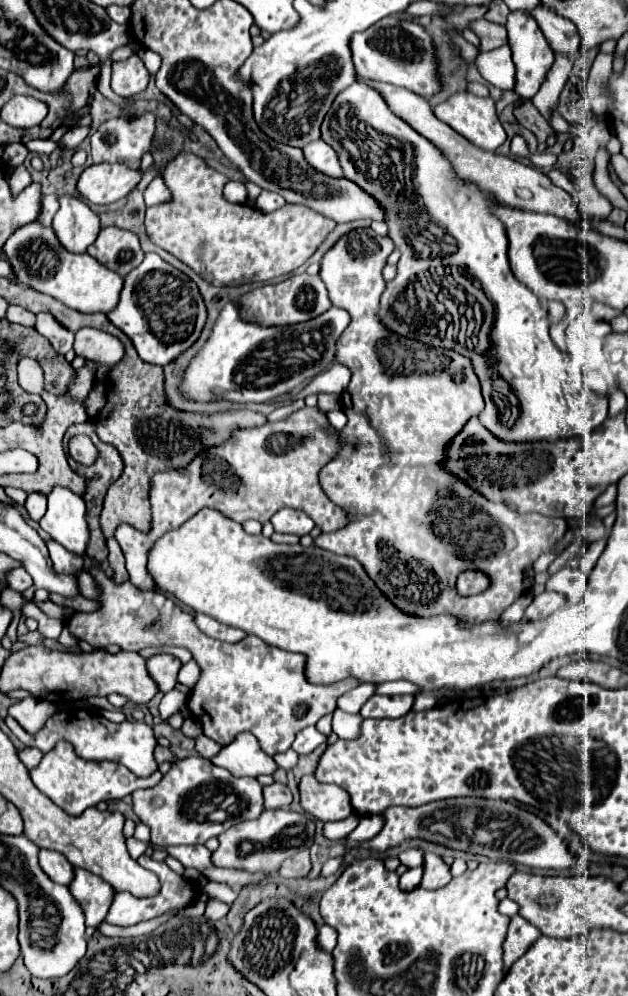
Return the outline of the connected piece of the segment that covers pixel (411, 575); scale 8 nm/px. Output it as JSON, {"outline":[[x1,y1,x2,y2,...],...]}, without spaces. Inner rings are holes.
{"outline":[[356,229,340,237,322,259,320,279,326,283,332,303,346,309,352,317,352,323,336,343,336,361,352,369,352,379,342,393,342,409,348,417,342,429,346,447,320,471,320,485,334,503,348,509,352,521,336,533,322,533,314,543,320,549,358,559,376,585,384,589,386,597,396,601,406,613,452,613,468,623,498,619,522,593,532,589,534,561,562,541,564,525,568,523,540,513,516,513,504,503,490,503,440,469,440,449,448,445,470,417,480,415,484,399,478,377,466,357,450,349,424,349,418,341,392,333,378,319,380,297,386,289,382,269,392,251,394,243,388,237,376,235,372,229]]}

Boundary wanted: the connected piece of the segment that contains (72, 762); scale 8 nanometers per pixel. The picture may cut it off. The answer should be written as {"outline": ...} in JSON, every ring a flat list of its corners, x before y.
{"outline":[[60,741,60,745,56,745,50,753,46,753,42,757,40,765,30,769,30,779,48,799,52,799,66,813,80,815,84,809,94,807,100,801,122,799,122,797,134,793,136,789,154,787,162,779,162,773,156,771,148,779,138,779,128,769,124,769,124,765,120,765,120,763,84,761,84,759,76,757,72,745,68,745,66,741,64,743]]}

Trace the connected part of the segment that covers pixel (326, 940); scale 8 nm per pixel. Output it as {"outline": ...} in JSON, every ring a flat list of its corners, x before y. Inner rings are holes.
{"outline":[[322,925,322,927,318,929,316,945,318,945,322,951,332,953,332,949,336,947,336,931,334,931,330,925]]}

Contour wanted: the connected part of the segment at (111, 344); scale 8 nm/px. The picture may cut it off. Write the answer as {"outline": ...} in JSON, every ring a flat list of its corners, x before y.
{"outline":[[84,327,76,331,73,349,76,355,100,363,100,371,96,373,100,381,106,381,106,369,110,369,124,353,122,343,116,337,94,327]]}

